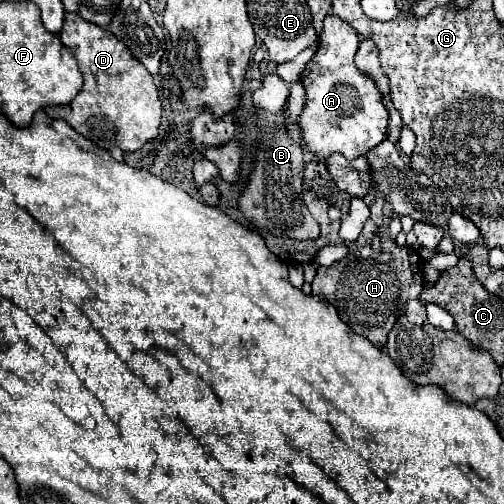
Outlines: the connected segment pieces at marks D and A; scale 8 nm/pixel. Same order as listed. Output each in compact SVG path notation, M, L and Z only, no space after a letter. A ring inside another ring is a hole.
M77 13L65 15L65 25L59 33L63 45L75 55L83 73L83 89L69 105L45 107L49 117L65 119L77 133L95 141L101 149L119 147L137 151L147 141L157 137L161 121L161 101L149 71L133 59L129 49L109 35L103 27L93 25Z
M329 13L319 35L319 49L301 73L301 83L307 93L305 109L297 123L309 153L327 159L331 153L343 153L345 159L357 159L387 137L387 109L375 83L361 75L353 59L357 53L357 31Z

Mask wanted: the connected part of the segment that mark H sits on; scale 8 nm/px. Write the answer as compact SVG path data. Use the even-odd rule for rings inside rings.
M393 245L393 255L391 255L389 263L377 263L377 261L367 261L367 259L357 259L353 255L347 255L345 259L337 261L329 267L319 267L311 287L313 287L313 295L325 297L341 313L339 317L355 333L367 337L375 347L383 347L391 327L395 325L397 317L403 311L403 301L407 301L409 297L419 297L423 291L423 267L421 265L423 263L421 263L421 257L417 251L413 251L408 246L397 247L397 245Z

